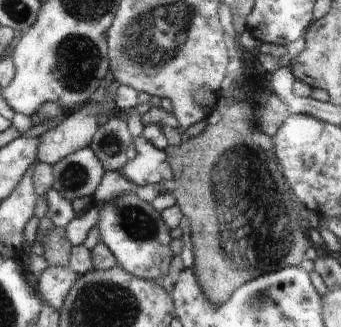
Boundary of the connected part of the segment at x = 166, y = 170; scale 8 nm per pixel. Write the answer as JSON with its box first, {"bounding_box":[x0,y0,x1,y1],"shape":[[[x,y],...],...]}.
{"bounding_box":[120,135,173,186],"shape":[[[142,135],[134,137],[133,143],[137,150],[136,158],[128,161],[120,170],[126,178],[138,186],[158,184],[162,180],[172,178],[173,170],[168,166],[169,160],[166,160],[165,152]]]}

